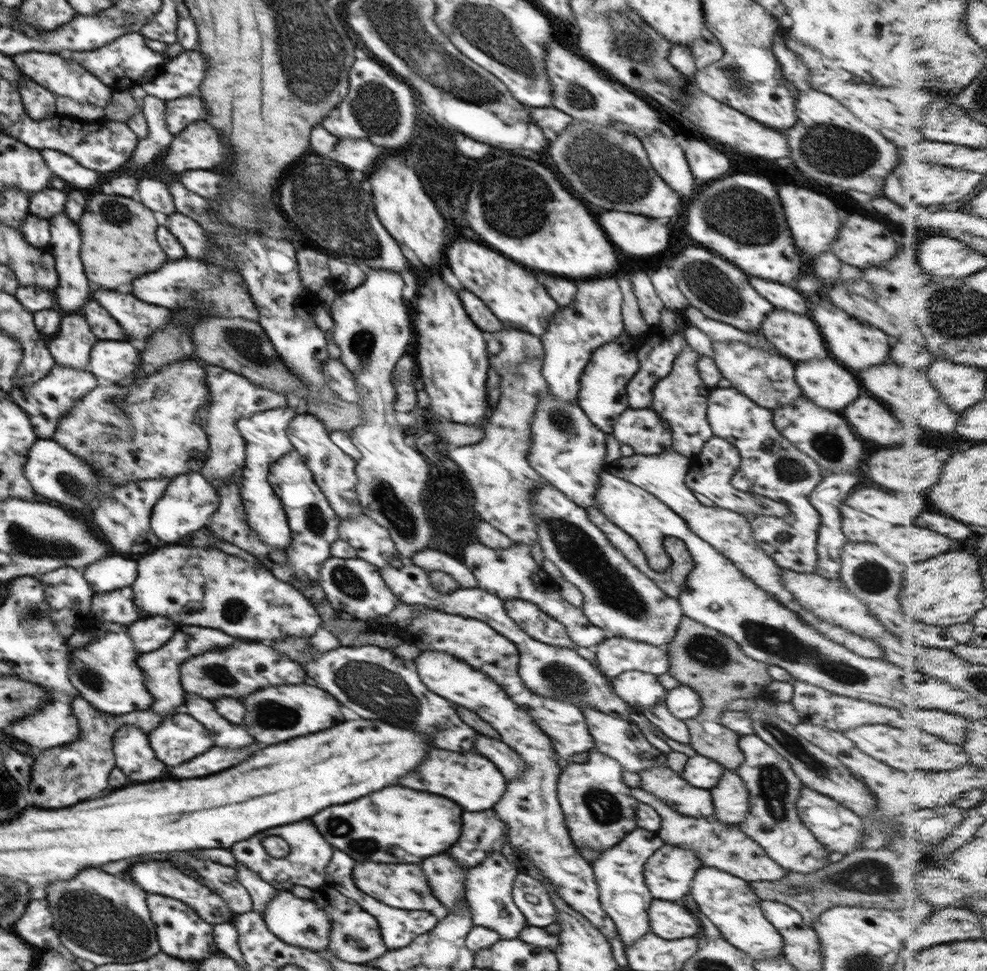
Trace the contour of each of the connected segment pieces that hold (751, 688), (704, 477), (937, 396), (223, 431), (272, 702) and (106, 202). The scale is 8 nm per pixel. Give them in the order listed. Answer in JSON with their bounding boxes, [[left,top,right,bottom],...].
[[667,618,773,720],[686,436,788,516],[860,363,960,432],[197,366,287,492],[242,683,344,744],[78,194,166,290]]

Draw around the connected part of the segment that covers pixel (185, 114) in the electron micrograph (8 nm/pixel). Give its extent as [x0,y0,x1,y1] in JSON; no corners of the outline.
[165,94,206,135]

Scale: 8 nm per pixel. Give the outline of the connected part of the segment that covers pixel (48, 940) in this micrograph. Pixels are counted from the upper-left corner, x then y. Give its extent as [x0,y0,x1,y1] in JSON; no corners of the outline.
[14,900,60,948]

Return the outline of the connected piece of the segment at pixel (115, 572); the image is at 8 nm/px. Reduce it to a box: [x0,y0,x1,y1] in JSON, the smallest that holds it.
[84,556,136,593]

